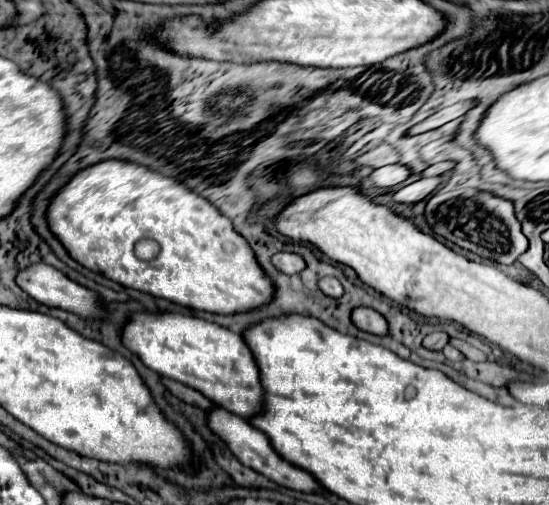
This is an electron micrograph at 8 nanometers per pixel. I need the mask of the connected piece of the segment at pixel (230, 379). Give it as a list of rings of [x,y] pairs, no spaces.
[[[136,311],[122,327],[122,343],[138,355],[148,369],[200,391],[218,407],[240,417],[252,417],[262,407],[258,369],[250,349],[238,333],[200,317],[170,311]]]

